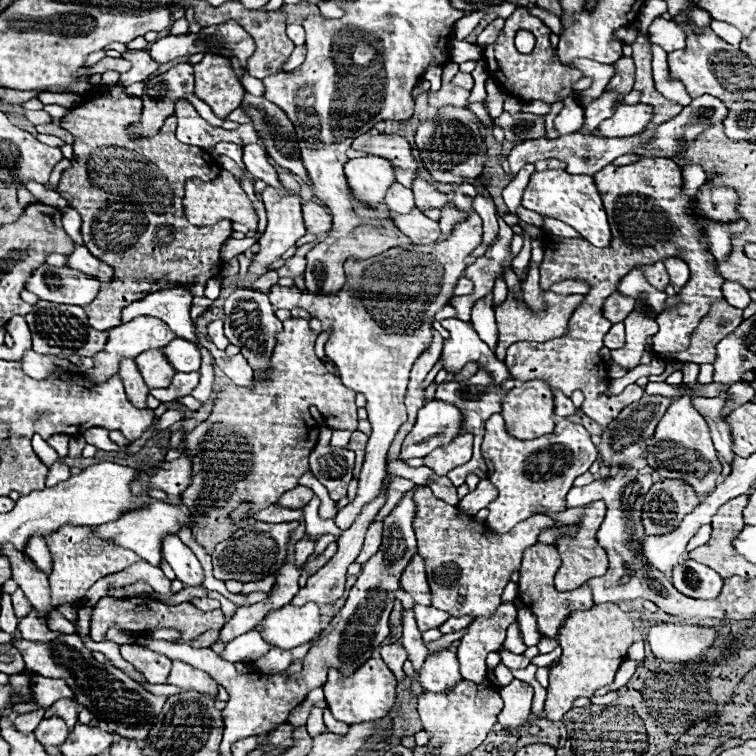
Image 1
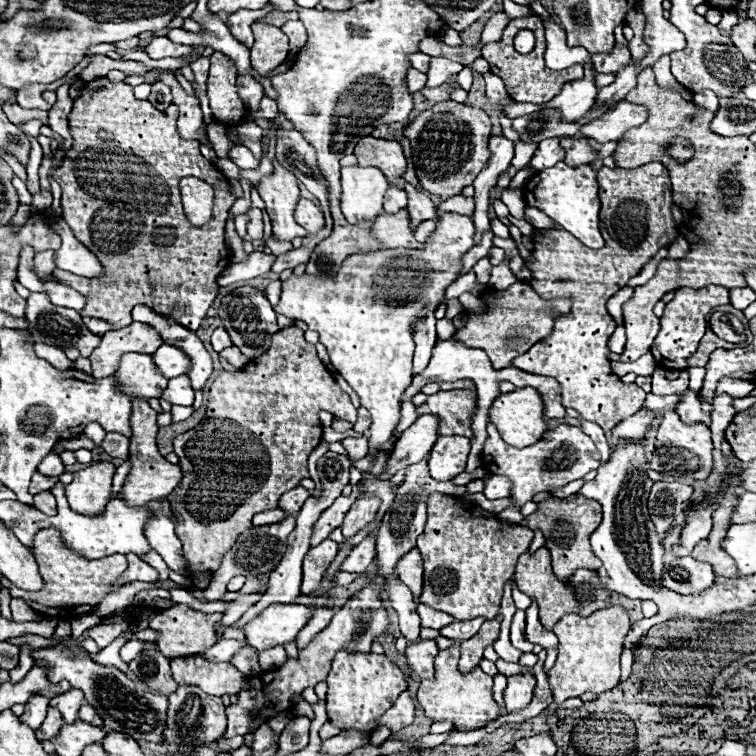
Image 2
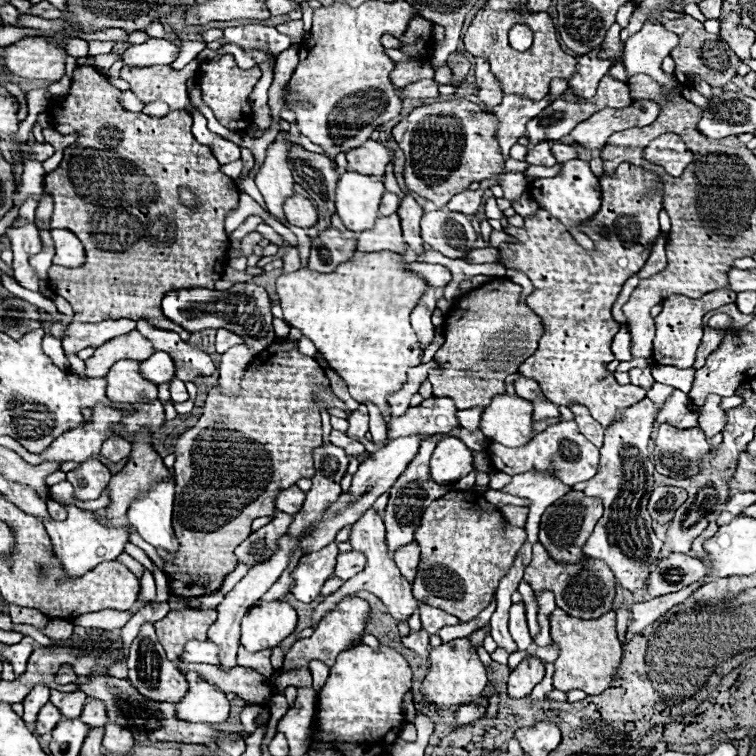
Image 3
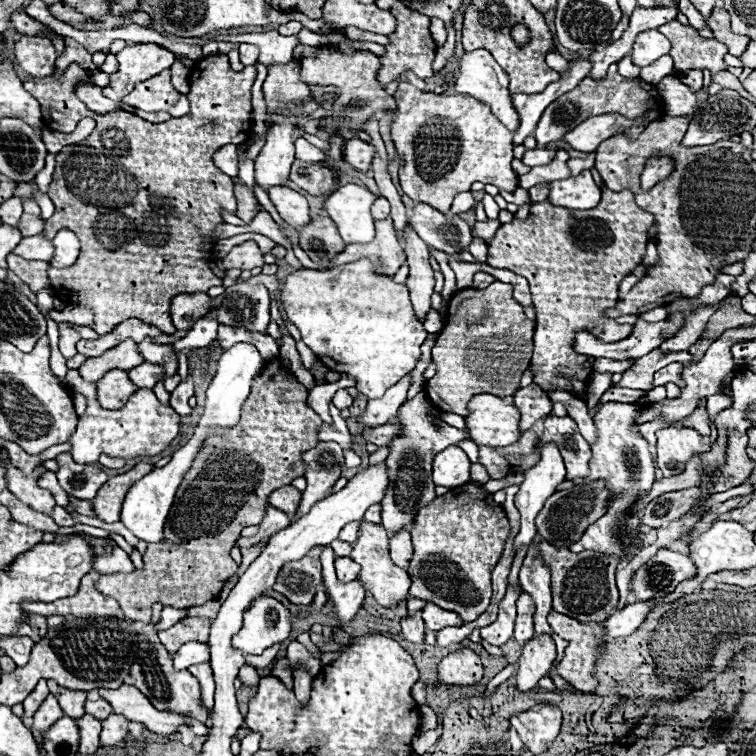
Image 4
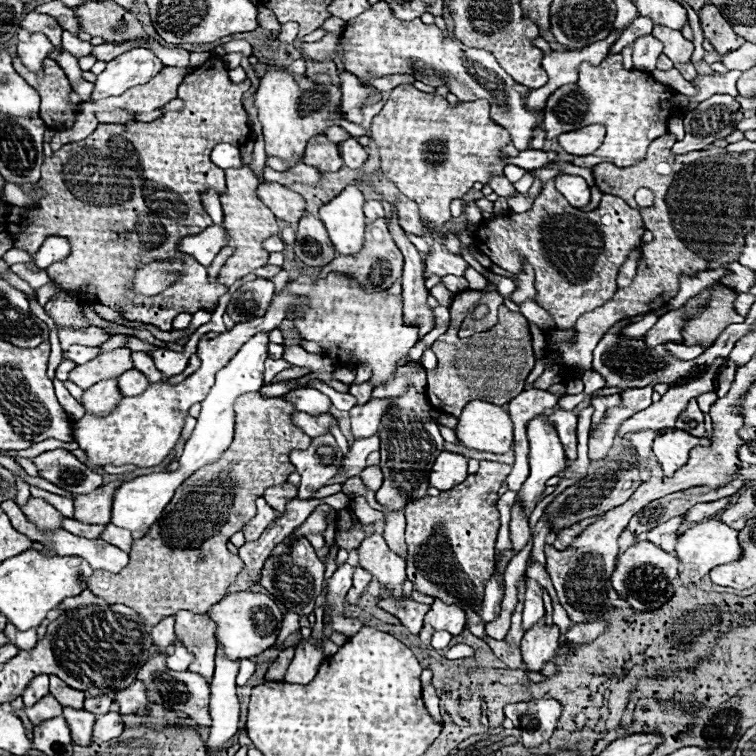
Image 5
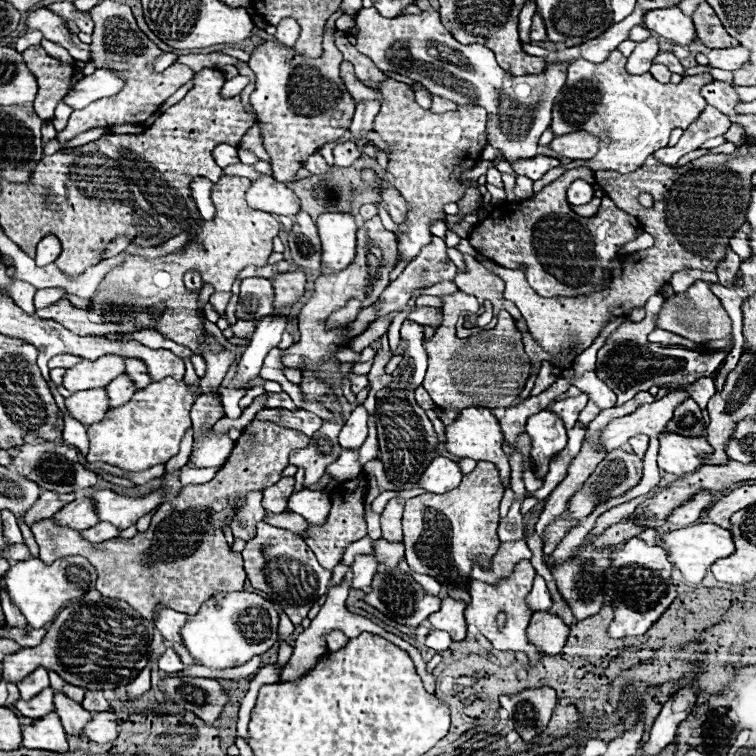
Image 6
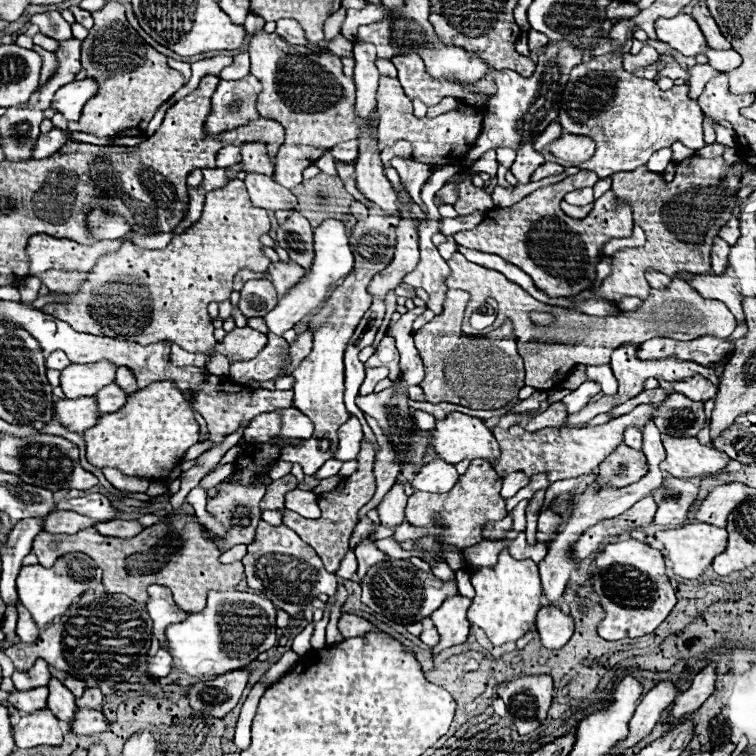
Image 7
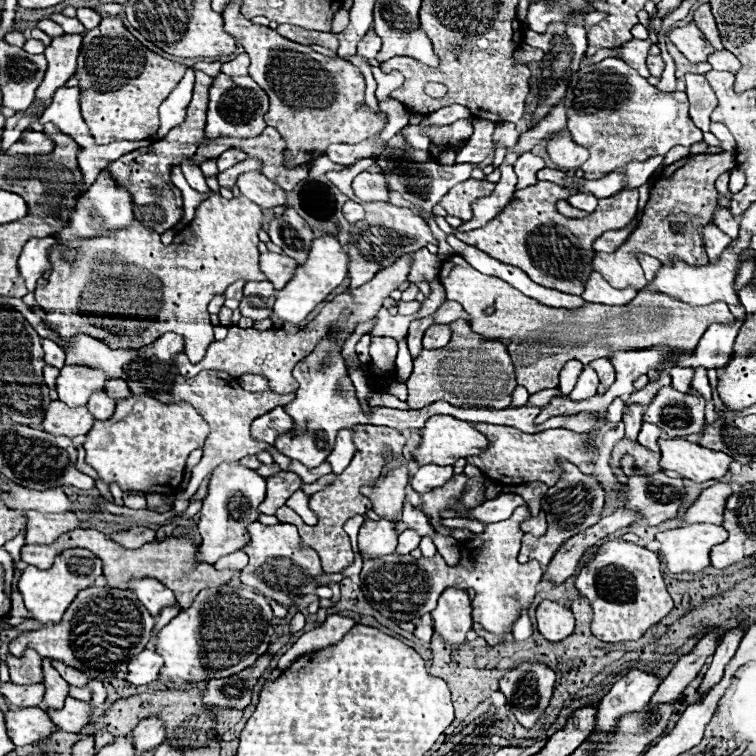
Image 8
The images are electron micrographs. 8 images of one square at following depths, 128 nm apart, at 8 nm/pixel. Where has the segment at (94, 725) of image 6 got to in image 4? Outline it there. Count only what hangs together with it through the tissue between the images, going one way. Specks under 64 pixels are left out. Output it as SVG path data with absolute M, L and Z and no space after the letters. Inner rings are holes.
M110 714L106 720L102 720L102 744L104 746L114 746L120 740L124 740L124 736L128 734L128 720L124 716L118 714Z

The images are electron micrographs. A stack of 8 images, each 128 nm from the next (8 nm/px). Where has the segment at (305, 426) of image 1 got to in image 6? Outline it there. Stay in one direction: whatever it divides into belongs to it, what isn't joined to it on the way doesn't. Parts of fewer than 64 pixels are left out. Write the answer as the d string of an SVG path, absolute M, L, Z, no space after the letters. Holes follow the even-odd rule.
M254 418L240 432L232 454L216 476L206 484L184 486L176 498L166 500L152 516L152 524L146 532L130 540L112 538L102 544L92 544L84 540L78 530L60 526L54 518L46 518L30 526L40 548L40 558L52 564L66 556L86 556L98 572L96 590L106 598L128 602L146 620L156 620L158 606L196 614L216 592L238 592L244 588L244 562L242 556L232 552L226 544L224 526L230 526L236 508L244 504L246 492L276 484L282 478L282 470L288 466L290 450L304 448L308 442L310 438L298 430Z

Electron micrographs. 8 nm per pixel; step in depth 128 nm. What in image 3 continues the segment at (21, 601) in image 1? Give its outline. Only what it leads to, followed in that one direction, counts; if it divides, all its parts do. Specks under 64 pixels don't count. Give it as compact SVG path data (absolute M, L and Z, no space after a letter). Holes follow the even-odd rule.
M8 604L8 614L14 624L30 624L34 628L44 628L48 624L48 618L42 616L42 612L32 608Z

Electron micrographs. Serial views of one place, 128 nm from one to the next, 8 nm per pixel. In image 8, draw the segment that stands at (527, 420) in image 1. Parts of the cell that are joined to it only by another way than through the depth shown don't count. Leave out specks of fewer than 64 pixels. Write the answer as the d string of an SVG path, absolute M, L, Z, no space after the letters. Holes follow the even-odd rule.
M438 414L432 416L426 426L422 428L422 442L420 448L414 452L414 458L424 466L424 464L438 464L438 466L452 466L458 458L466 458L466 456L478 456L478 452L486 452L486 448L490 446L490 440L486 436L482 436L482 432L478 432L470 422L458 420L454 416L446 416L446 414Z

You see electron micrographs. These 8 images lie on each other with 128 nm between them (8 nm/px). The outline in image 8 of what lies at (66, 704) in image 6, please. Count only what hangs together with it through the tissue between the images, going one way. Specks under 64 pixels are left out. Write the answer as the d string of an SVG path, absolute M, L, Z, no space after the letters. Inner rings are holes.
M42 660L42 668L44 668L44 686L46 686L46 696L42 700L42 704L46 708L62 708L64 700L68 698L68 684L66 680L62 680L62 676L50 666L50 660Z

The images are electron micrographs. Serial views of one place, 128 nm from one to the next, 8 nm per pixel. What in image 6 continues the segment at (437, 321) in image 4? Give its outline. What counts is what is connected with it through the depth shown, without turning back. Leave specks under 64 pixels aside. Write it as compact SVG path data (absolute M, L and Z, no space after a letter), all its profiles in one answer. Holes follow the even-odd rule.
M406 320L402 324L400 336L408 342L404 354L404 360L392 374L392 382L378 392L378 404L376 404L376 428L378 428L378 444L380 444L380 454L378 458L384 462L384 470L388 480L394 486L400 486L406 490L408 484L418 486L418 476L426 470L426 464L434 460L434 450L438 446L438 436L432 428L432 422L428 420L426 412L416 404L414 400L414 390L422 384L426 368L428 368L428 354L424 350L424 326Z

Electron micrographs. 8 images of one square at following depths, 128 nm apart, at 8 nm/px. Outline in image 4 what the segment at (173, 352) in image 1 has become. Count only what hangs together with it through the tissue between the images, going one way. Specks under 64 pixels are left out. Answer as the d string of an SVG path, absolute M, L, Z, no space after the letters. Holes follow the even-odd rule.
M140 364L136 368L130 370L130 380L138 386L138 388L154 388L156 382L164 376L162 366L158 364Z

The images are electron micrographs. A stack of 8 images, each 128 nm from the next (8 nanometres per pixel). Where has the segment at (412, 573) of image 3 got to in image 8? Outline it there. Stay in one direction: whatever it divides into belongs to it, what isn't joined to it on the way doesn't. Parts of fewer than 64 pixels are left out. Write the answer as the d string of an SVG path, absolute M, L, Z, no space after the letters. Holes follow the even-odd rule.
M394 468L386 476L380 476L372 488L362 488L362 494L366 494L372 500L372 510L380 518L398 520L404 504L404 488L408 486L410 478L406 474L406 468Z

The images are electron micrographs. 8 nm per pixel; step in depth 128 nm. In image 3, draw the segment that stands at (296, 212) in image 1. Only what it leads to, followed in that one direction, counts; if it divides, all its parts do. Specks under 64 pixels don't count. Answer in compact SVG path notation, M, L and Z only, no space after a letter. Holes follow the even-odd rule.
M278 136L270 144L266 152L266 160L260 172L256 174L256 186L264 196L268 212L280 222L286 222L284 202L286 198L294 194L294 178L292 178L292 170L288 168L288 158L286 158L288 146L290 142Z

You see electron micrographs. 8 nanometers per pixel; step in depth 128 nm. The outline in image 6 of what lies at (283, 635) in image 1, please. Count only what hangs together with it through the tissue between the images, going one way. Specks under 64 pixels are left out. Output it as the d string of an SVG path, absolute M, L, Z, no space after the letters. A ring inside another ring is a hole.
M228 592L216 594L208 600L198 614L180 630L188 652L208 668L230 668L264 654L278 640L278 612L274 604L254 592Z

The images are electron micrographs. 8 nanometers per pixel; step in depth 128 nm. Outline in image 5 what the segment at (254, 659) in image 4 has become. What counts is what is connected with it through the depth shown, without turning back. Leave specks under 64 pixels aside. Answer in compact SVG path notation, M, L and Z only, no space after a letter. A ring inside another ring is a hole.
M288 612L288 614L284 614L284 622L282 622L282 630L280 630L280 634L277 636L277 647L281 647L286 640L286 636L290 634L290 632L294 632L294 630L298 630L300 628L300 614L292 614L292 612Z

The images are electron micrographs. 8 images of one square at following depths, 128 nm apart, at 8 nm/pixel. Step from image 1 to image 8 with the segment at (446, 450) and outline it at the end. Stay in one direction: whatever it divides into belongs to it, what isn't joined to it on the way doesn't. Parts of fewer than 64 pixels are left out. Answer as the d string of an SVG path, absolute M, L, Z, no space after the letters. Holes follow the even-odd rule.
M426 464L418 470L418 474L410 480L410 486L416 492L430 492L434 488L440 488L454 476L452 466L436 466L436 464Z

